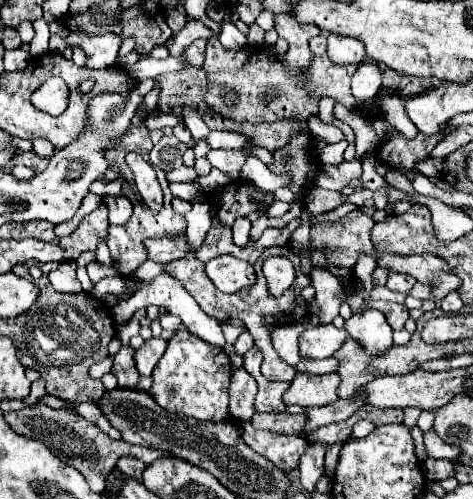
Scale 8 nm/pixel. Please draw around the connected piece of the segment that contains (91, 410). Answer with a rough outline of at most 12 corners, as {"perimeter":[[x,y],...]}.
{"perimeter":[[94,403],[72,405],[78,415],[96,423],[110,437],[120,437],[120,431],[108,423]]}

